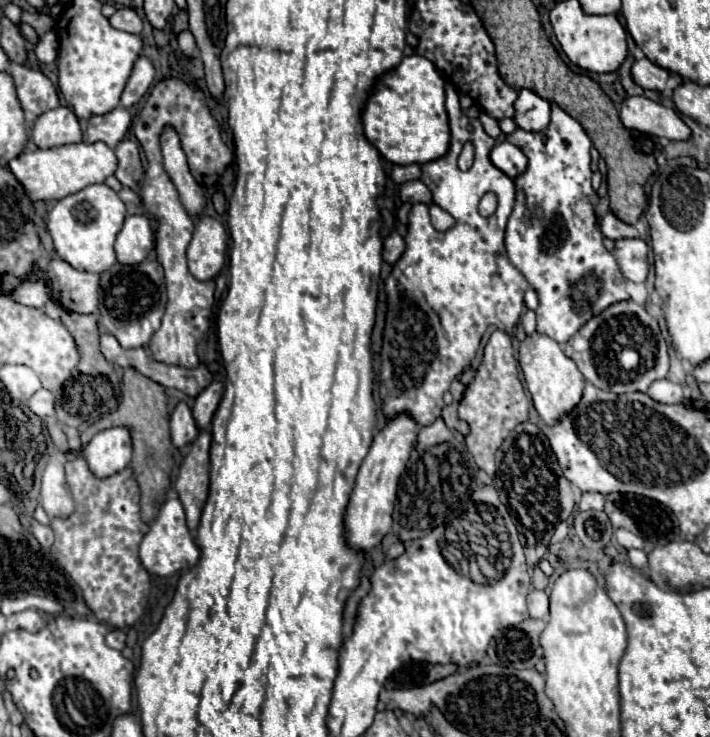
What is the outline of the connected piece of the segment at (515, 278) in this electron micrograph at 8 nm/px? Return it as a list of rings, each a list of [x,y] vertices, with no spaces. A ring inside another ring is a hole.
[[[452,83],[446,85],[446,111],[448,111],[450,133],[452,133],[450,149],[448,149],[448,153],[446,153],[444,157],[434,159],[434,161],[422,165],[422,177],[420,177],[420,181],[432,191],[432,201],[434,201],[436,205],[440,205],[444,211],[448,211],[448,213],[454,217],[456,223],[454,223],[454,227],[450,227],[448,231],[436,231],[436,229],[432,227],[432,223],[430,223],[428,205],[426,205],[426,203],[416,203],[416,205],[412,207],[410,215],[408,215],[408,233],[406,233],[406,237],[404,237],[404,241],[406,241],[406,251],[404,251],[402,257],[394,263],[392,273],[384,279],[384,289],[386,289],[386,295],[388,295],[388,313],[386,313],[386,327],[384,327],[384,335],[382,335],[380,373],[378,373],[378,395],[380,395],[382,413],[384,413],[384,417],[386,417],[388,421],[394,419],[394,417],[398,417],[398,415],[402,415],[402,413],[406,413],[406,415],[410,415],[410,417],[412,417],[418,425],[422,425],[422,427],[432,425],[432,423],[440,417],[442,407],[444,407],[444,399],[442,399],[444,393],[450,389],[452,379],[454,379],[456,375],[460,375],[460,373],[464,371],[464,367],[468,367],[470,361],[474,359],[474,355],[476,355],[476,351],[478,351],[478,347],[480,347],[480,337],[484,335],[484,331],[486,331],[490,325],[496,325],[500,331],[506,331],[506,335],[512,335],[512,333],[514,333],[514,327],[516,327],[516,323],[518,323],[518,319],[520,319],[520,313],[522,313],[522,309],[524,309],[524,291],[526,291],[526,287],[528,287],[526,277],[524,277],[516,267],[510,265],[508,255],[506,255],[506,249],[504,249],[504,229],[506,229],[506,221],[508,221],[508,215],[510,215],[512,205],[514,205],[514,193],[516,193],[516,191],[514,191],[514,181],[512,181],[508,175],[504,175],[500,169],[496,169],[496,167],[492,165],[490,157],[488,157],[488,155],[490,155],[490,149],[494,147],[496,141],[484,133],[484,129],[482,129],[482,125],[480,125],[478,119],[470,119],[470,117],[466,117],[466,115],[462,113],[460,103],[458,103],[458,93],[456,93],[456,87],[454,87]],[[468,141],[474,145],[474,165],[472,165],[468,171],[460,171],[458,165],[456,165],[456,159],[458,159],[458,155],[460,155],[464,143],[468,143]],[[488,191],[492,191],[492,193],[498,195],[498,209],[496,209],[496,213],[494,213],[492,217],[486,219],[486,217],[482,217],[482,215],[478,213],[478,201],[480,201],[480,197],[482,197],[484,193],[488,193]]]

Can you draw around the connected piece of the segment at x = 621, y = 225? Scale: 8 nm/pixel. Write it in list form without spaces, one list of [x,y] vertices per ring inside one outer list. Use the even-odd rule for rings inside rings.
[[[608,211],[608,213],[604,215],[604,219],[600,221],[600,229],[602,229],[604,237],[608,237],[608,239],[638,237],[638,231],[636,231],[632,225],[628,225],[628,223],[620,221],[612,211]]]

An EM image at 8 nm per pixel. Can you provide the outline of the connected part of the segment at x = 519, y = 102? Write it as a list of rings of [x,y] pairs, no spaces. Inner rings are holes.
[[[530,89],[518,91],[514,111],[514,123],[524,131],[542,131],[550,121],[550,103]]]

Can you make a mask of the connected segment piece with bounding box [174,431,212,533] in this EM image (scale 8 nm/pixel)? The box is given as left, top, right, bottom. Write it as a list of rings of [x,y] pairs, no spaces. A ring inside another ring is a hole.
[[[200,431],[198,439],[192,443],[190,453],[180,465],[178,479],[174,483],[178,497],[186,509],[188,527],[196,533],[204,503],[208,499],[208,473],[210,473],[210,443],[212,435],[208,431]]]

